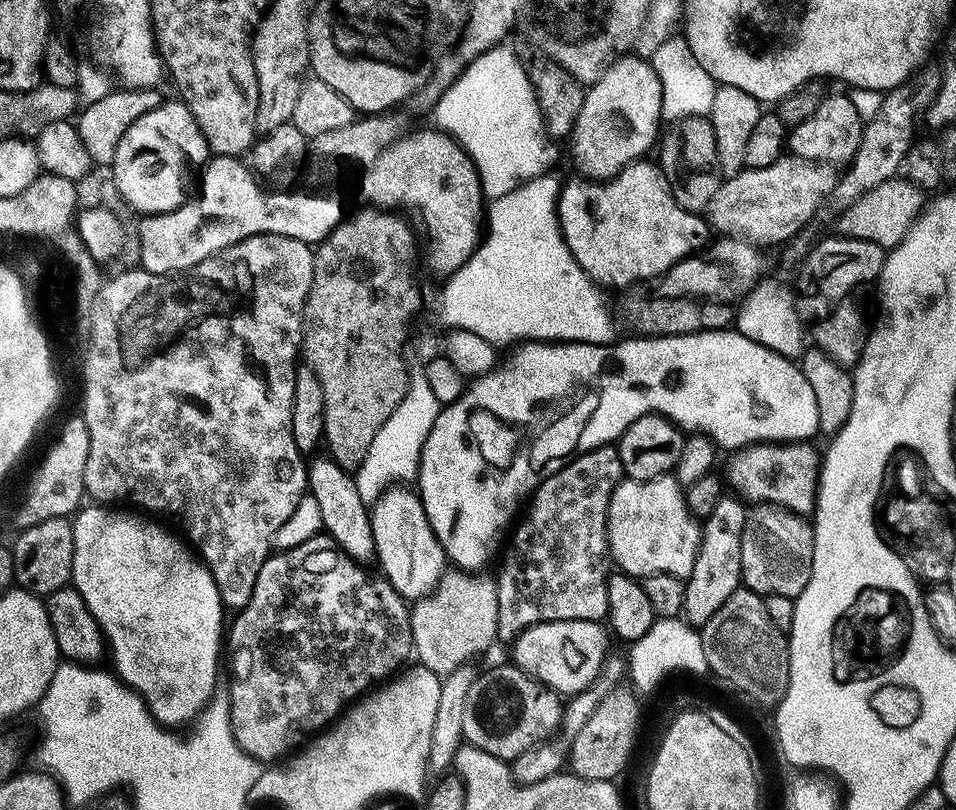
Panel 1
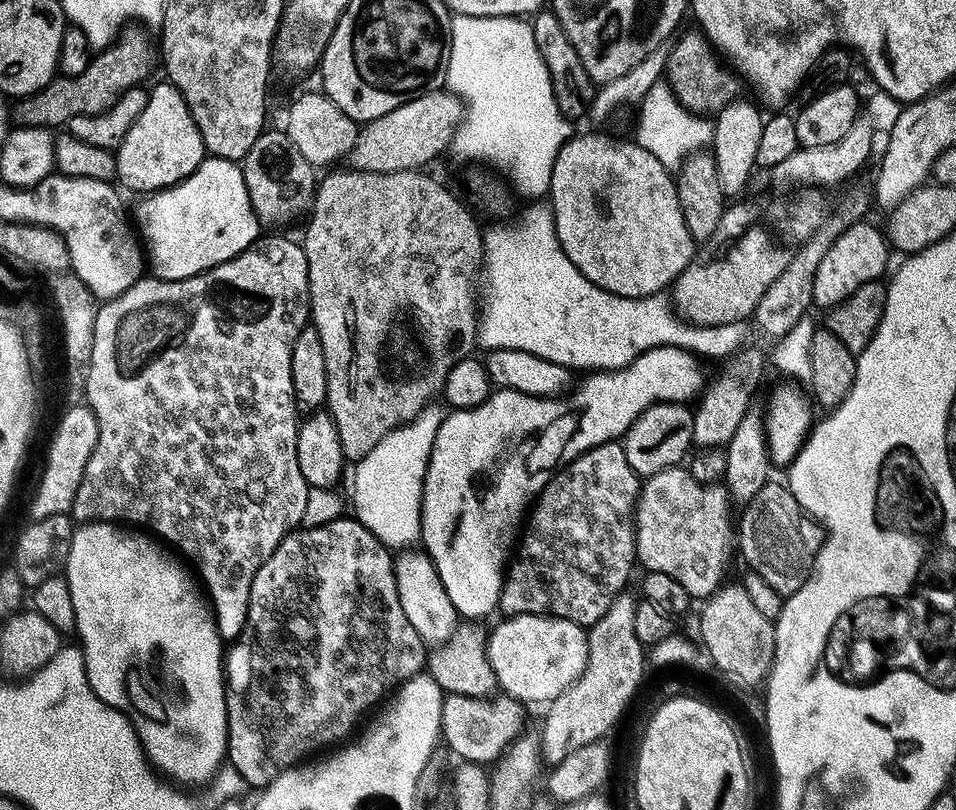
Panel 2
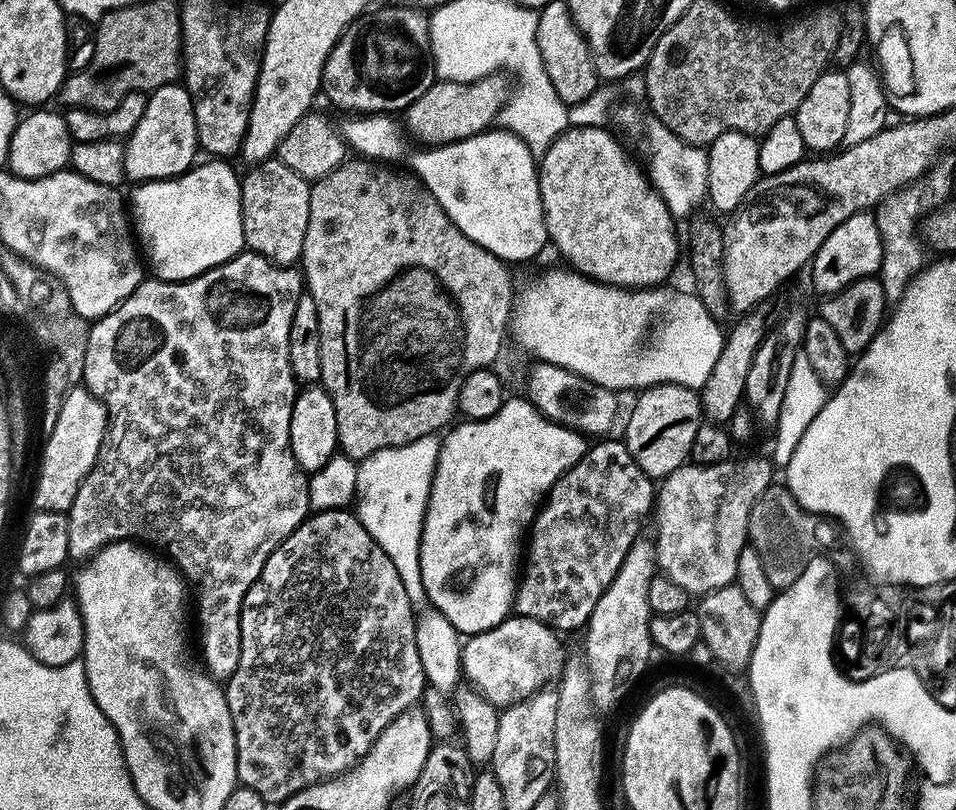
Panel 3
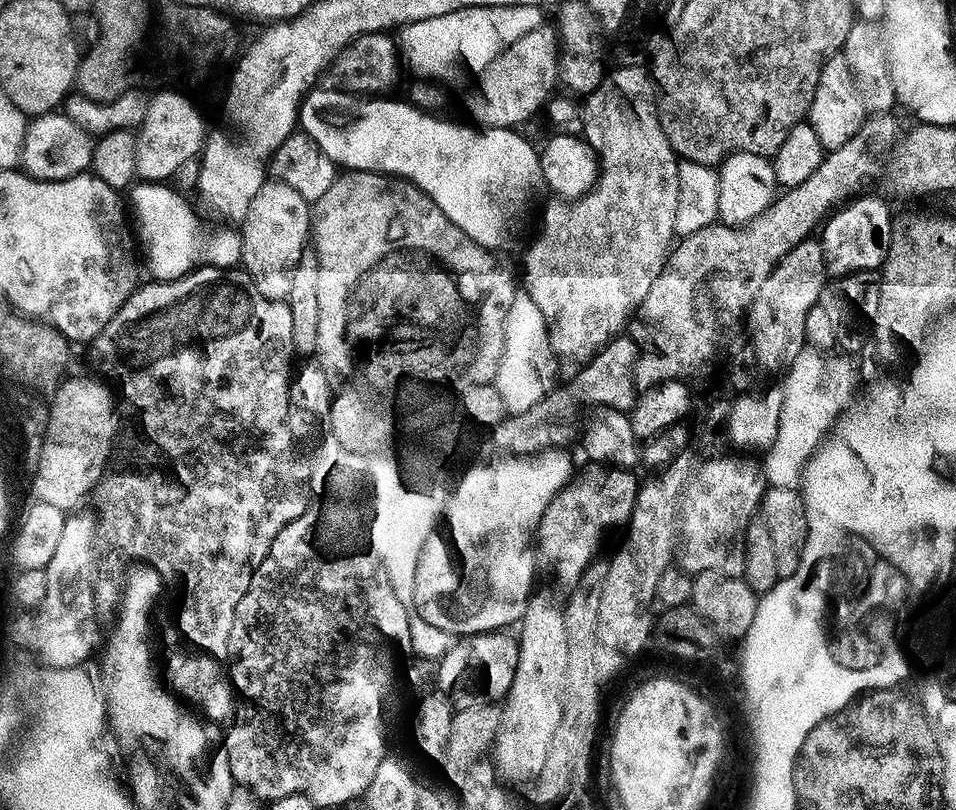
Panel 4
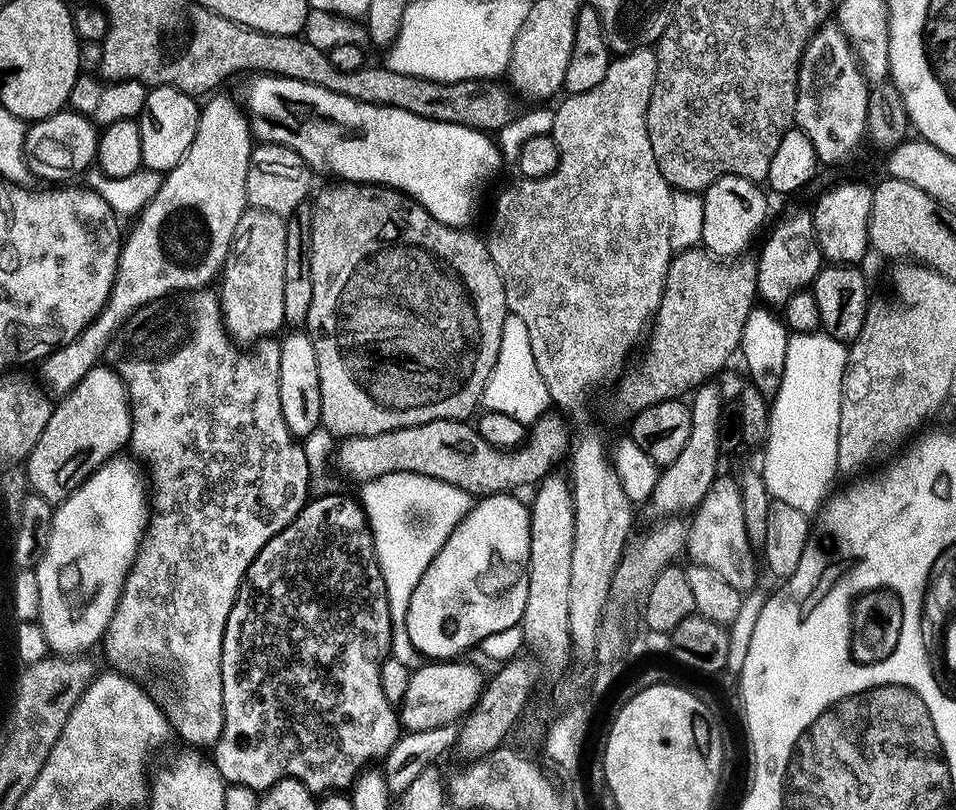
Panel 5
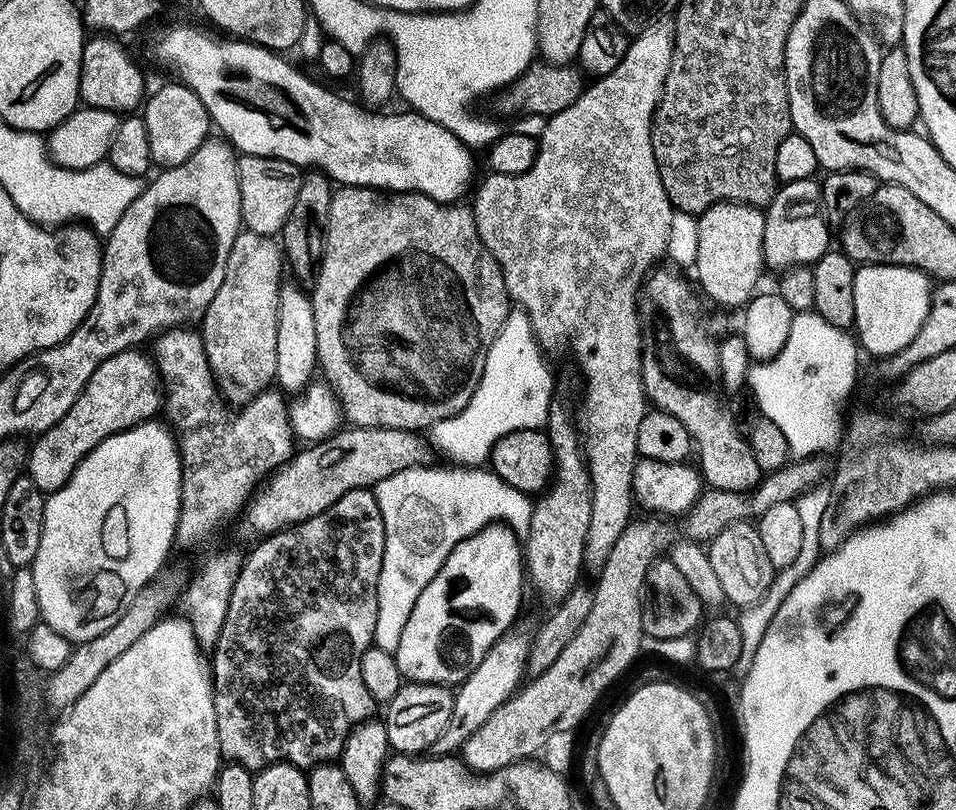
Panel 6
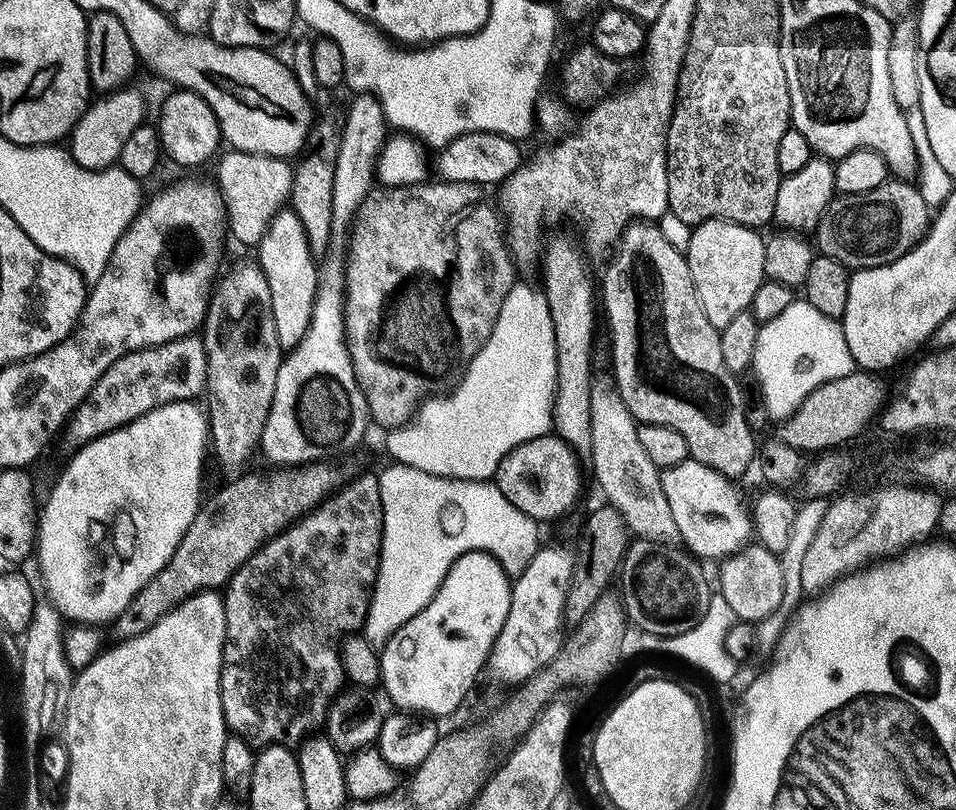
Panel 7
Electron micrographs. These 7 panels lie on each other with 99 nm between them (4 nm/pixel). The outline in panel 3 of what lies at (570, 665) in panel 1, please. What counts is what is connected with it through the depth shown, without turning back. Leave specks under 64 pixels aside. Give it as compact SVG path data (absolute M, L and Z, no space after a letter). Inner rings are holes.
M515 614L498 626L463 641L460 653L462 676L480 695L497 706L516 704L555 681L564 671L566 651L555 628Z

